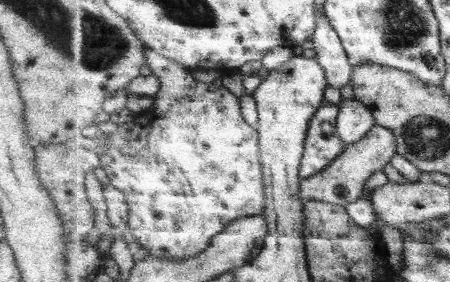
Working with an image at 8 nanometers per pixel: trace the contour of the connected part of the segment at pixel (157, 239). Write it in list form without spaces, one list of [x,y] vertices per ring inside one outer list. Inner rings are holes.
[[[147,46],[145,53],[148,66],[161,80],[161,90],[155,94],[153,108],[115,131],[99,132],[105,138],[107,151],[92,165],[108,182],[127,193],[132,212],[130,229],[140,240],[139,246],[147,248],[151,255],[185,260],[207,251],[212,240],[232,222],[264,214],[268,199],[260,132],[245,120],[241,97],[225,86],[197,81],[184,65]]]

